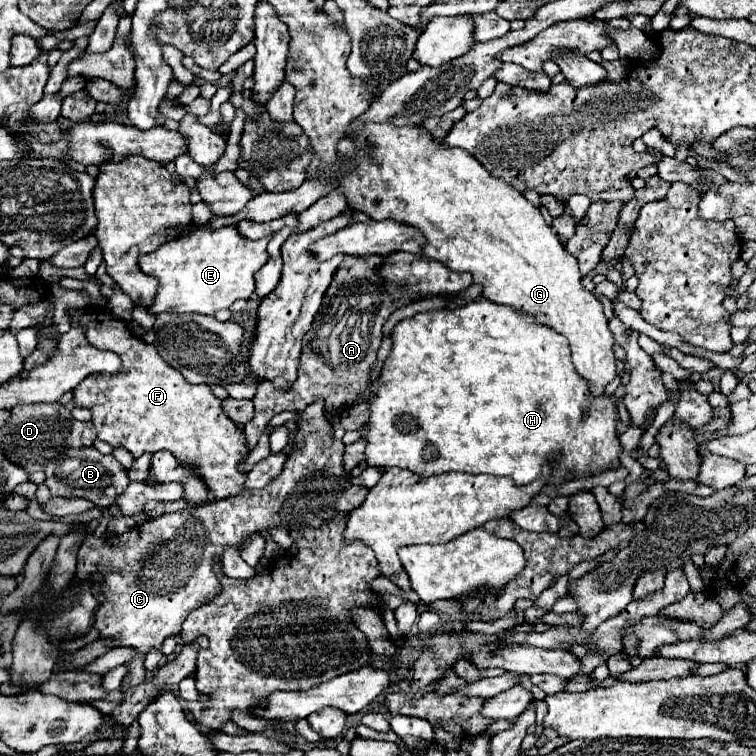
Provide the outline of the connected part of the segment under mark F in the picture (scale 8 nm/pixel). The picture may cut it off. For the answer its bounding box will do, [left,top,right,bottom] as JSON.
[66,308,248,498]

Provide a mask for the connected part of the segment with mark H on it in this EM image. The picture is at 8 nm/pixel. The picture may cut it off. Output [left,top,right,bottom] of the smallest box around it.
[362,300,620,486]

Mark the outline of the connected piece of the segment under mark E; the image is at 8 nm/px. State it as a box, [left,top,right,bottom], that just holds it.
[138,226,270,316]

